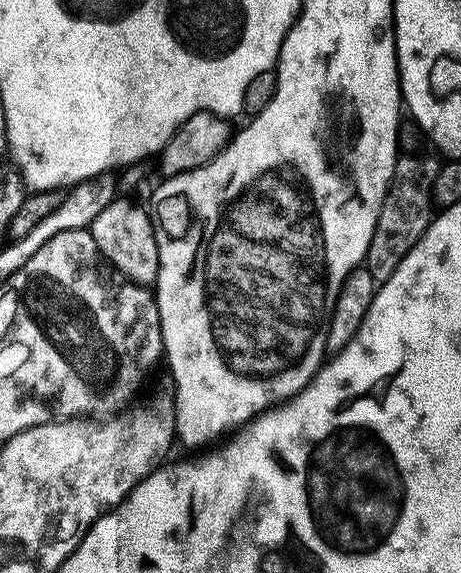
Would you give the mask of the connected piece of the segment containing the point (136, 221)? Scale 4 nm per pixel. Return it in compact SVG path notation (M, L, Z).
M123 200L111 202L106 208L102 208L102 212L98 212L90 229L103 257L128 281L135 282L141 288L148 288L155 283L158 276L158 244L149 211L143 205L137 205L131 206Z

